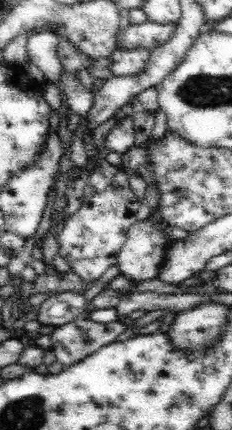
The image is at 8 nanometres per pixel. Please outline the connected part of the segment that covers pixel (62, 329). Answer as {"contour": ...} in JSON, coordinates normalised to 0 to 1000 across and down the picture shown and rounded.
{"contour":[[[366,735],[250,758],[220,777],[220,816],[263,847],[310,851],[448,802],[543,784],[560,760],[517,747],[427,753]]]}

